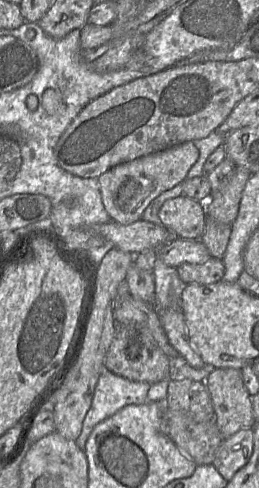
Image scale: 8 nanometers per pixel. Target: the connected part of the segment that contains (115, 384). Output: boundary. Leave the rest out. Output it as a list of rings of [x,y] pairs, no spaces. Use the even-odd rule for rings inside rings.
[[[102,366],[90,409],[83,420],[81,432],[75,440],[78,447],[84,451],[93,428],[123,407],[148,402],[147,395],[150,386],[147,382],[128,380]]]

